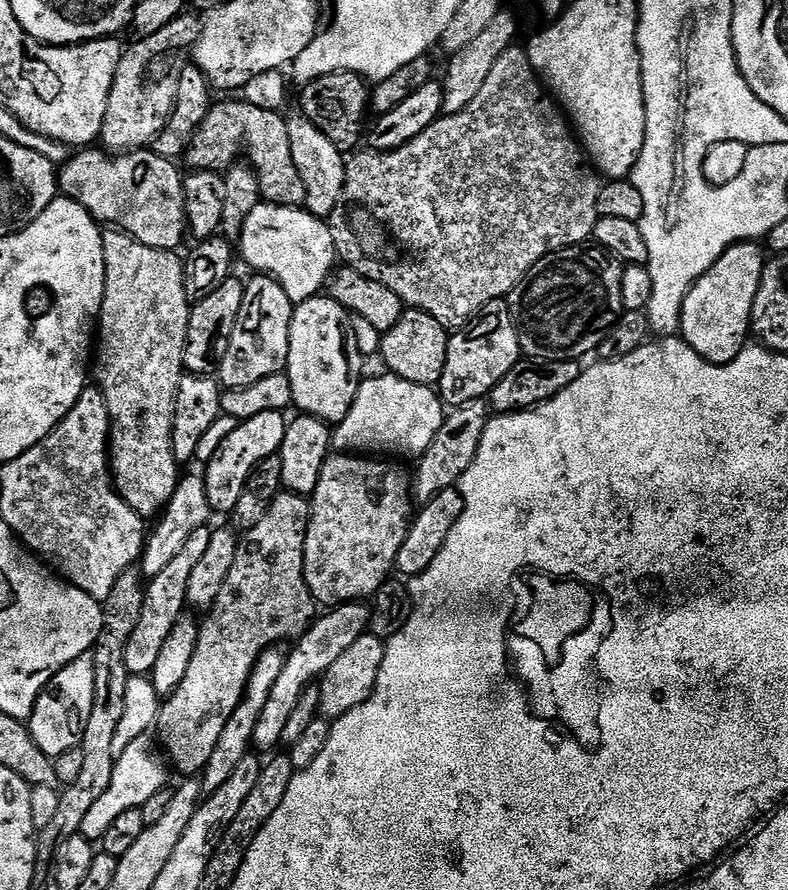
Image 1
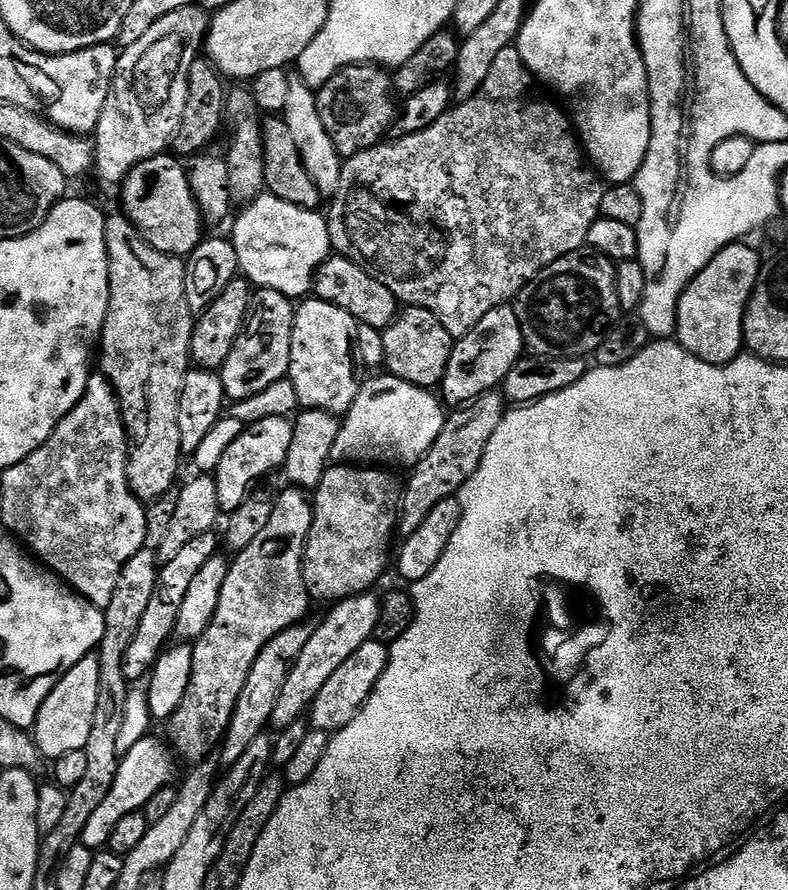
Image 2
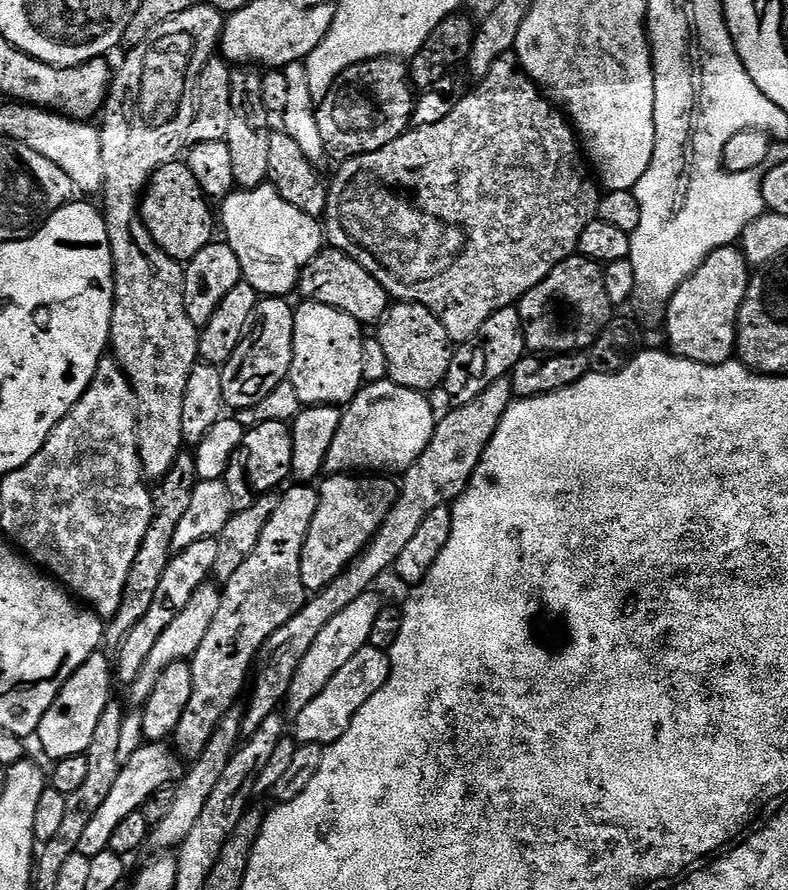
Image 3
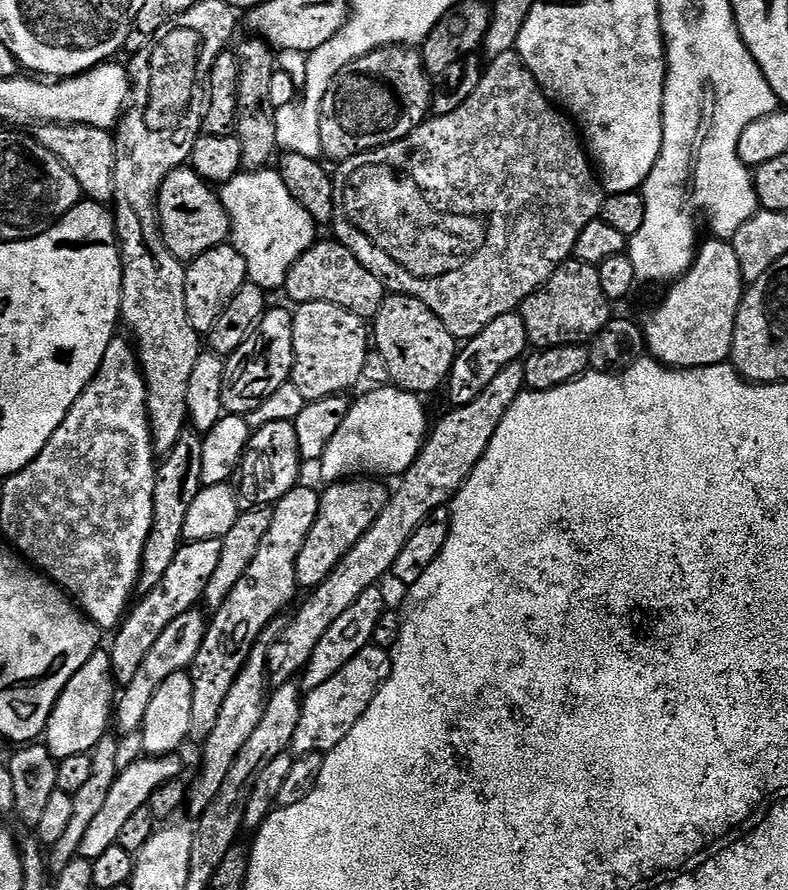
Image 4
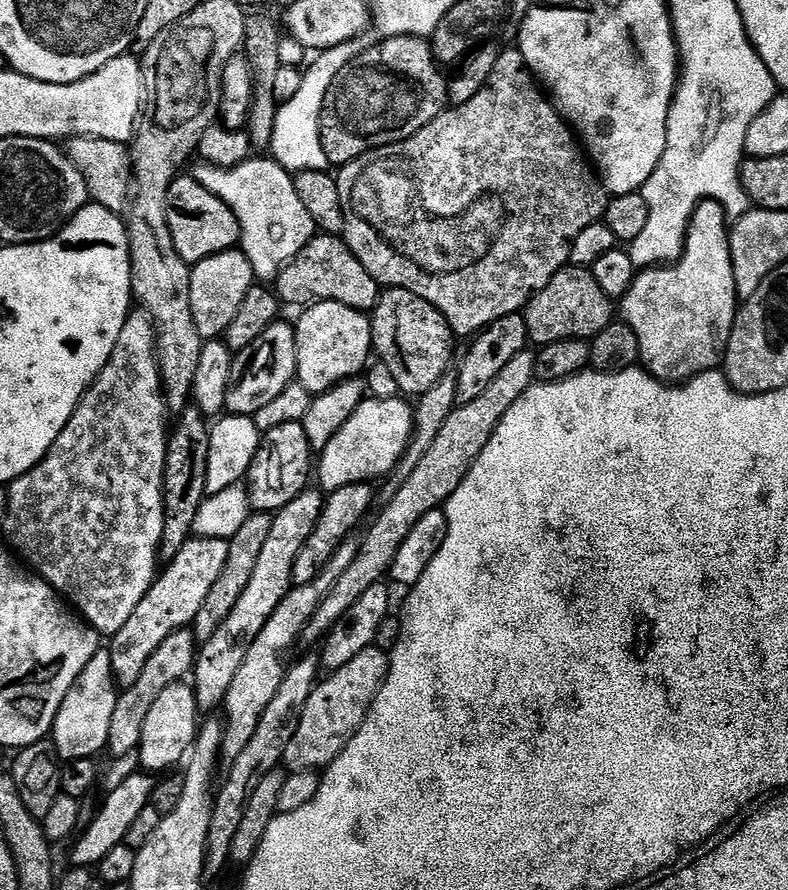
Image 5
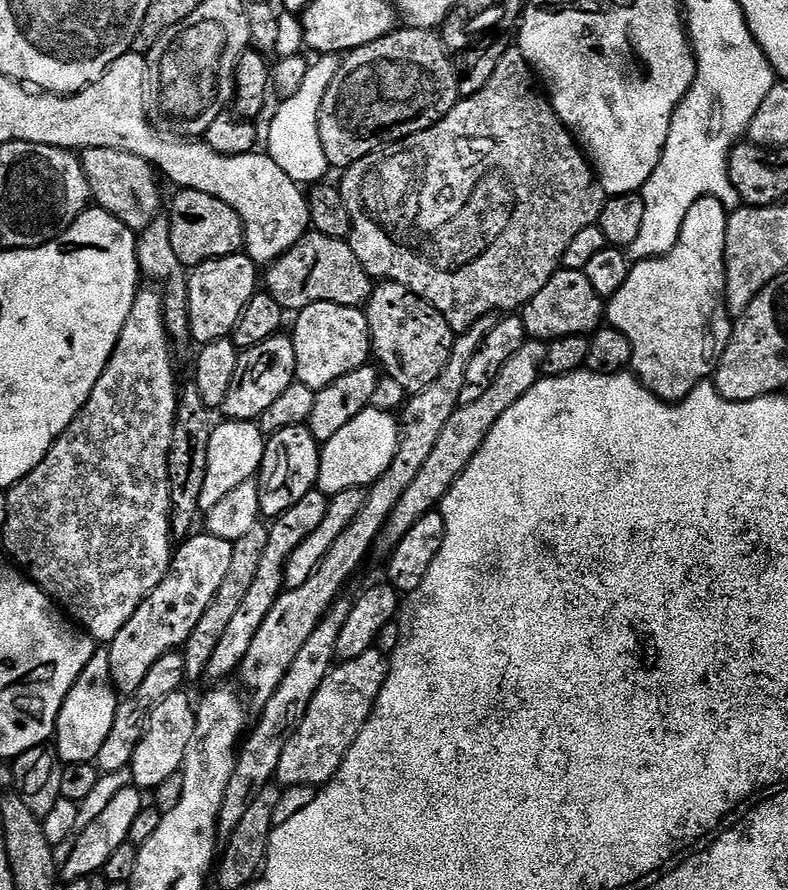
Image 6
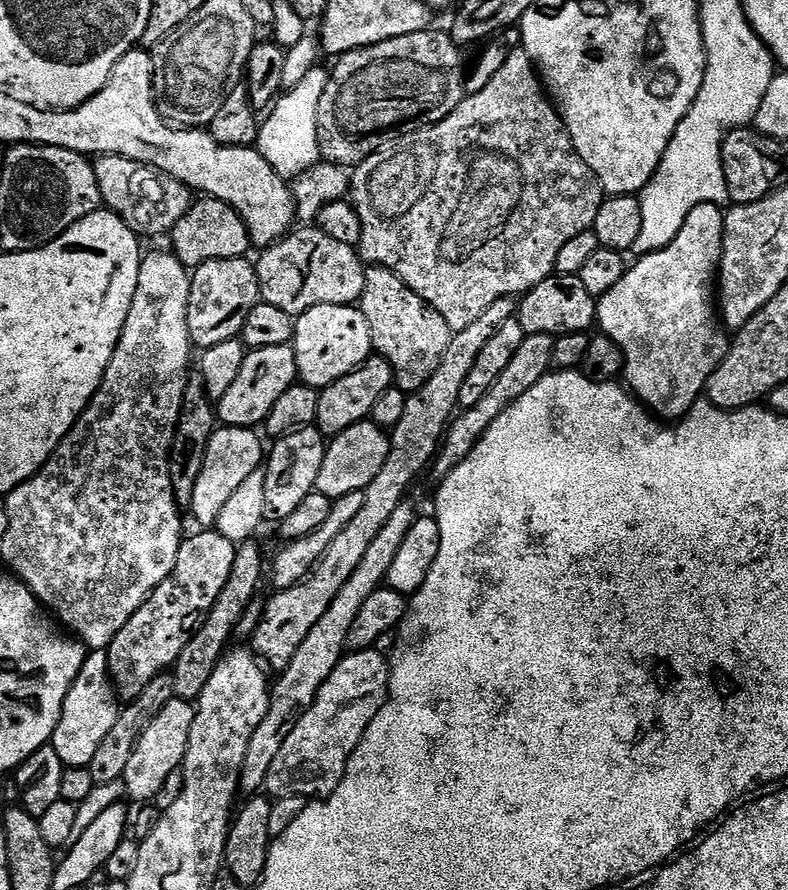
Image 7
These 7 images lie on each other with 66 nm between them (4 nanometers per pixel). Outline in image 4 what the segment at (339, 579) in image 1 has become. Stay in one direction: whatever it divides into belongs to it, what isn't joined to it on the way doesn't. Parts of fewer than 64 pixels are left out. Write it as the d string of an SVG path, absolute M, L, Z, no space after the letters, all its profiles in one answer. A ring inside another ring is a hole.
M349 478L327 485L320 492L318 518L306 538L296 563L296 582L301 589L316 588L342 562L344 555L351 550L354 542L374 526L374 518L386 510L390 495L376 478Z

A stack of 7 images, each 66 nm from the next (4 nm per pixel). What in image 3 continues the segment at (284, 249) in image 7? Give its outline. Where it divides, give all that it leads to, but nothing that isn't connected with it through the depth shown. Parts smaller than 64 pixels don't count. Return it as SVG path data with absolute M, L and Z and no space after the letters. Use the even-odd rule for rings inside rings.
M328 246L325 247L302 270L298 285L299 295L304 295L305 301L321 304L322 306L334 306L334 310L342 310L350 314L362 326L379 325L390 307L390 297L387 290L354 258L350 258L344 252Z

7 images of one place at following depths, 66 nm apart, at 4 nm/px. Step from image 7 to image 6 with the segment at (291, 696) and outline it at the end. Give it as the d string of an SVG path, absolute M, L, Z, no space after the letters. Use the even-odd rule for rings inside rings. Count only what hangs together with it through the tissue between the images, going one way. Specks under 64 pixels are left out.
M337 599L330 611L318 622L314 634L310 634L309 640L302 645L302 650L298 650L298 658L294 658L294 666L290 666L290 674L286 674L278 690L274 690L274 698L270 698L270 702L262 705L261 712L264 713L261 714L256 729L253 732L251 729L241 743L234 774L230 774L230 786L226 786L226 796L222 798L222 808L218 814L220 823L218 832L221 837L227 838L234 830L234 826L242 822L252 797L262 791L267 784L273 783L278 770L278 758L282 758L285 739L296 732L296 727L302 722L318 686L322 686L322 682L332 671L334 661L337 659L338 634L352 609L352 600L344 599Z

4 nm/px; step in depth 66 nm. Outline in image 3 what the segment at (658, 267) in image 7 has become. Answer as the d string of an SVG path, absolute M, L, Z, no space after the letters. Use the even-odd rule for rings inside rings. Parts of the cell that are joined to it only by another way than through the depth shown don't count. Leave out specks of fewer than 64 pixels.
M739 247L714 250L702 266L674 294L662 325L668 331L667 347L673 353L699 364L724 364L736 351L736 319L750 279L750 265Z

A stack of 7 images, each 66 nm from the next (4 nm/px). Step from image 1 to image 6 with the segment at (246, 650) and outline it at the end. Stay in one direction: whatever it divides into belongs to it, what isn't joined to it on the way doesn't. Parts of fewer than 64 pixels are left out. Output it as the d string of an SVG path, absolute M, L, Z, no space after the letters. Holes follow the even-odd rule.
M313 490L310 494L306 494L306 498L294 502L294 506L290 506L290 510L286 510L271 521L268 528L266 552L262 554L262 562L258 565L258 572L254 574L254 582L251 583L246 598L242 598L242 606L238 606L234 618L230 621L230 626L226 626L226 632L222 634L218 647L214 650L214 655L210 657L210 666L206 673L209 681L211 679L216 680L212 682L227 681L224 679L231 672L233 675L239 669L246 650L250 650L250 641L254 638L254 634L258 634L258 626L262 626L266 614L270 614L270 606L274 606L280 593L285 591L284 567L290 554L294 554L296 547L302 542L306 542L306 538L310 538L310 534L314 534L314 530L318 530L318 526L322 526L322 518L326 518L328 501L329 497L325 496L323 492Z

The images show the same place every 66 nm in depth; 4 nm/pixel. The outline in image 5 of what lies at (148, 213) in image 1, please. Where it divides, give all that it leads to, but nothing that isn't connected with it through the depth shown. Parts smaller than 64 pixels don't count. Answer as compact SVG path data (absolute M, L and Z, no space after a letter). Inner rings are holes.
M191 174L177 175L166 197L166 222L174 242L174 250L188 265L202 262L202 258L210 258L219 252L236 248L240 242L240 223L236 215L206 186L202 186Z

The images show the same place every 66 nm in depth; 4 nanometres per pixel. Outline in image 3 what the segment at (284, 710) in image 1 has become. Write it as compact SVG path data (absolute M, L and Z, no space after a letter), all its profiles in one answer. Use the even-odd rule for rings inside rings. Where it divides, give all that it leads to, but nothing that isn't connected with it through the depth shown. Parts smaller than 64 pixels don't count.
M373 590L354 598L354 602L350 602L350 606L340 611L318 633L318 638L314 638L314 646L310 646L306 658L302 658L298 671L294 673L294 682L290 682L286 701L289 717L295 718L302 714L302 710L306 710L306 706L310 706L310 702L314 702L314 698L318 698L318 694L326 690L326 682L330 682L330 678L334 678L334 674L338 674L338 670L342 670L342 666L346 666L346 662L350 662L350 658L358 654L358 650L369 647L370 630L374 630L374 622L386 606L385 601L380 601L378 592Z

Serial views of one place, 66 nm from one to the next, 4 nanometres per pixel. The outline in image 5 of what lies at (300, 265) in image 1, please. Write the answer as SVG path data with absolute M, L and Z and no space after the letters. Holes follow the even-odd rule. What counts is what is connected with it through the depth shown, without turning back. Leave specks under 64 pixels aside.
M249 158L233 168L218 168L200 162L190 174L206 186L210 194L222 198L222 202L230 206L240 223L239 247L246 254L257 281L272 282L317 235L318 229L306 206L302 206L302 198L298 198L293 173L271 158L256 159Z

